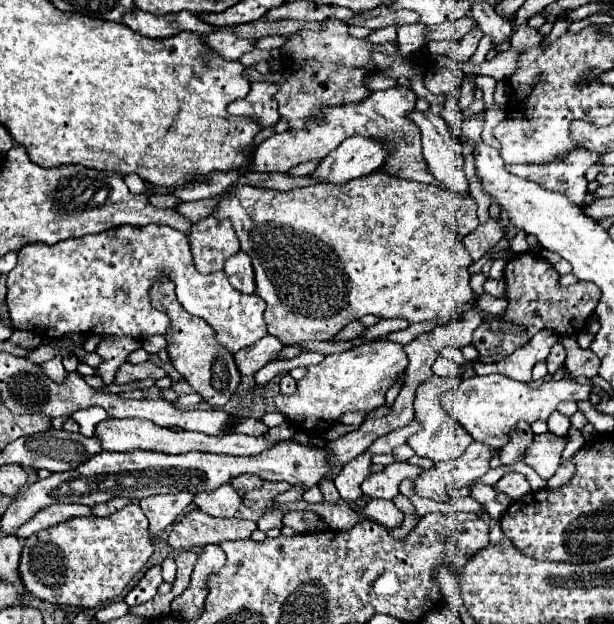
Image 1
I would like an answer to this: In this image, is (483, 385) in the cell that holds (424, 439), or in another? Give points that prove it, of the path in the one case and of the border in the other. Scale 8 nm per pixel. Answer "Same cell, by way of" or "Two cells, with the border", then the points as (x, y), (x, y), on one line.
Two cells, with the border (460, 379), (459, 387), (441, 394), (440, 401), (443, 403), (443, 408), (448, 410), (449, 414), (461, 423), (461, 426), (465, 428), (474, 441)

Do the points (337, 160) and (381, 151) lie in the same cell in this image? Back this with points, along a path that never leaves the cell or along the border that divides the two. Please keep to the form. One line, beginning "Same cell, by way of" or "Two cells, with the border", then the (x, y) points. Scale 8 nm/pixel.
Same cell, by way of (342, 165), (367, 164)

